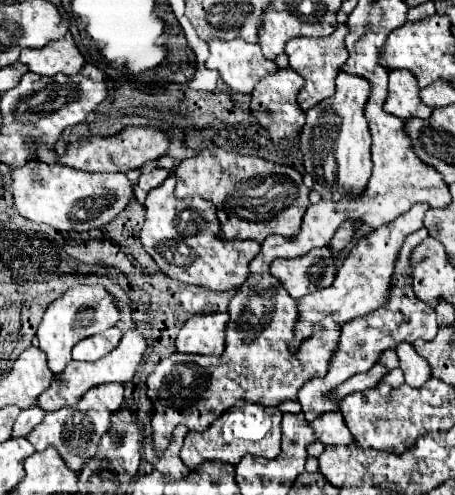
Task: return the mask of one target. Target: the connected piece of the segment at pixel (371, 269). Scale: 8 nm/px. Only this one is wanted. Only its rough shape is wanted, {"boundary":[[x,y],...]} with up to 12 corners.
{"boundary":[[415,204],[353,246],[329,288],[297,300],[295,352],[389,298],[397,252],[423,228]]}

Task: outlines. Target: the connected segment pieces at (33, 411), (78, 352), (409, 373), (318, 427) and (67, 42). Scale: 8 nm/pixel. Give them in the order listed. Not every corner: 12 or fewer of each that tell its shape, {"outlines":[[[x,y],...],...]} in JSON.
{"outlines":[[[39,406],[21,410],[13,426],[13,436],[27,436],[45,412]],[[109,328],[73,348],[73,360],[95,362],[117,348],[123,332]],[[401,344],[397,354],[405,382],[423,386],[431,368],[411,344]],[[339,412],[323,414],[311,426],[323,444],[351,444]],[[71,34],[19,56],[39,76],[77,74],[85,60]]]}

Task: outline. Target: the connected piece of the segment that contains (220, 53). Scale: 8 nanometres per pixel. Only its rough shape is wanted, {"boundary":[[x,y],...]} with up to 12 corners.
{"boundary":[[211,40],[205,66],[249,94],[277,64],[259,44]]}

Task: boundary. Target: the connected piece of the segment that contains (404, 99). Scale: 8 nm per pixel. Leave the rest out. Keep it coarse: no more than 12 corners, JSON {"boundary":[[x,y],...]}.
{"boundary":[[409,70],[389,74],[383,110],[403,120],[429,118]]}

